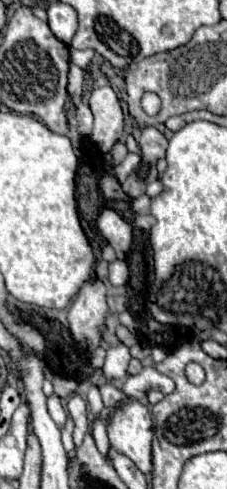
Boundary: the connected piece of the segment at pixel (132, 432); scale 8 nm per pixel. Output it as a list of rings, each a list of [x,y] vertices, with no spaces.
[[[131,399],[117,409],[107,427],[111,447],[127,455],[143,473],[151,471],[151,427],[149,409],[137,399]]]

